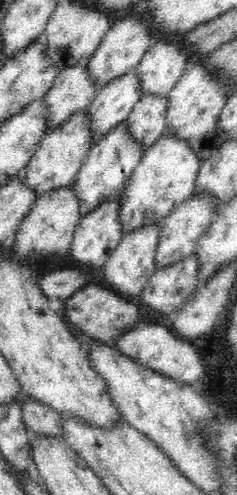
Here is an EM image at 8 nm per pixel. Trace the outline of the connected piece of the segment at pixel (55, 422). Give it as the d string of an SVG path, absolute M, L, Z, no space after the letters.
M23 394L20 400L24 422L31 434L62 436L64 425L60 413L42 402L36 402Z

